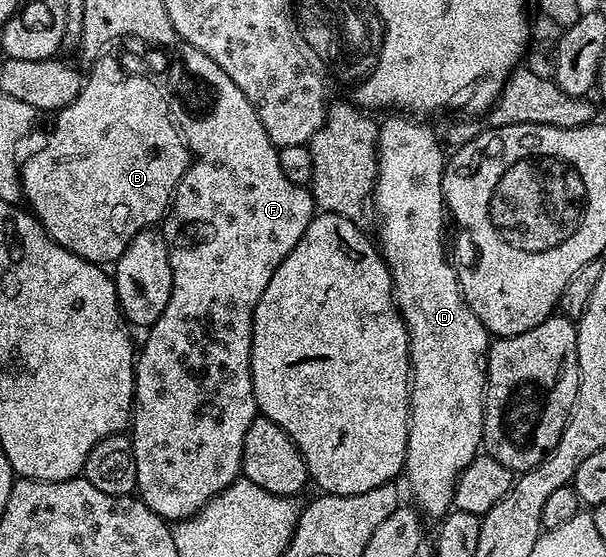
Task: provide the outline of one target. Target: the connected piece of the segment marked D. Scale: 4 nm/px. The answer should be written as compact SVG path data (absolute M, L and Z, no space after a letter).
M395 116L399 118L382 119L379 122L379 174L375 177L373 191L373 210L379 213L379 238L377 237L377 249L383 255L383 263L391 273L391 285L395 288L395 304L403 316L403 322L407 325L409 336L409 352L411 353L411 415L409 416L409 436L407 437L407 451L405 452L405 479L411 489L414 505L420 515L428 519L442 519L443 515L452 509L455 501L455 482L459 474L480 453L483 445L483 399L487 389L487 351L489 349L489 335L486 328L477 320L477 316L469 308L469 304L463 295L463 289L459 283L457 270L447 263L443 255L443 214L445 218L445 203L443 200L443 171L445 169L445 154L435 139L435 134L427 126L414 122L411 116Z

